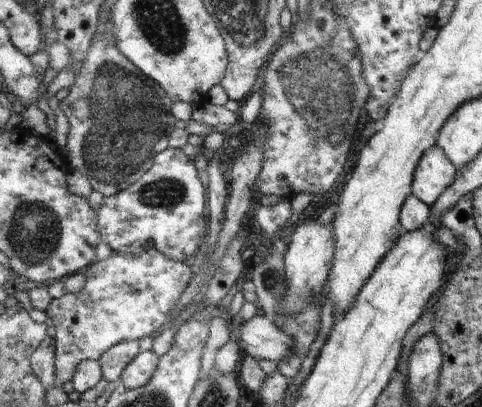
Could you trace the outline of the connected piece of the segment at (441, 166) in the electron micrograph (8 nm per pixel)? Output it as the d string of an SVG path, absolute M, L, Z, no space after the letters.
M437 144L429 148L419 161L412 194L432 207L443 192L454 184L457 175L458 168Z

